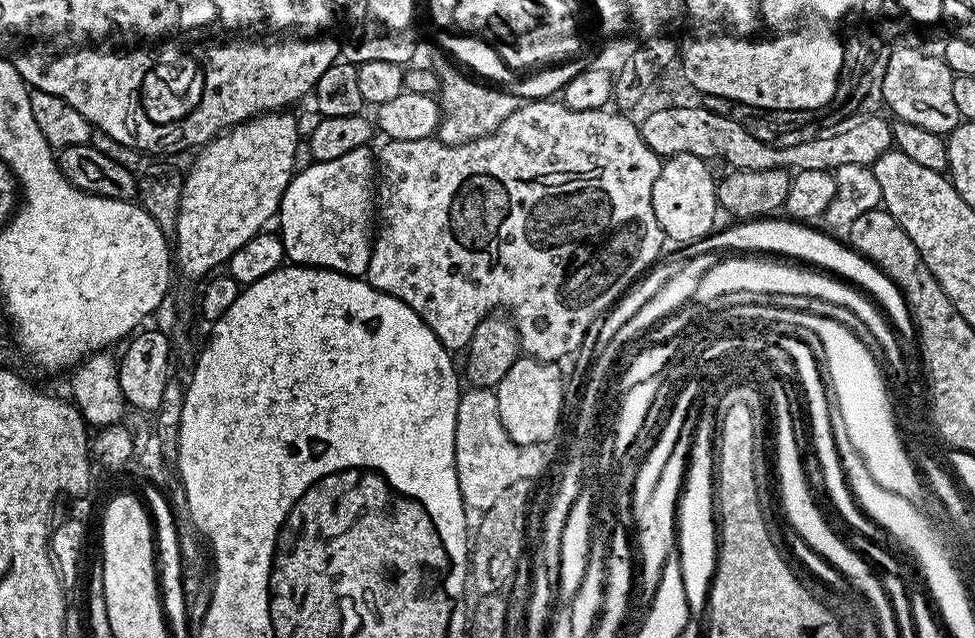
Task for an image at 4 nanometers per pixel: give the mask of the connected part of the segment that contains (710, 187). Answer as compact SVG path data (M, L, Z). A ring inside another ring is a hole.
M694 154L669 156L660 165L658 182L654 182L654 214L669 241L677 240L681 246L703 240L713 231L718 205L716 203L717 181L712 180L709 165Z

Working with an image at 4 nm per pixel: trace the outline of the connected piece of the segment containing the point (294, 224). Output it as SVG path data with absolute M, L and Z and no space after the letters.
M355 148L330 162L309 163L309 168L301 167L293 175L278 213L278 235L284 242L285 257L293 265L328 268L357 278L367 273L374 239L374 181L378 176L370 149Z

